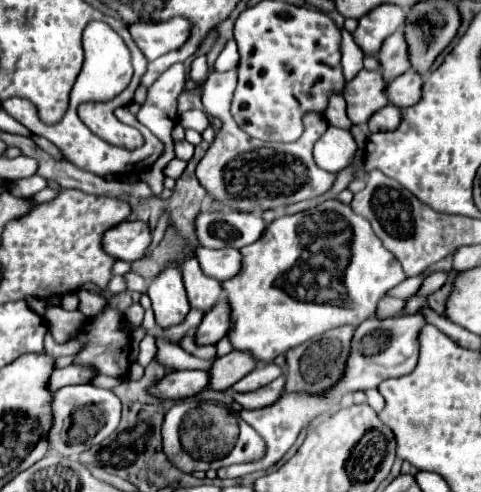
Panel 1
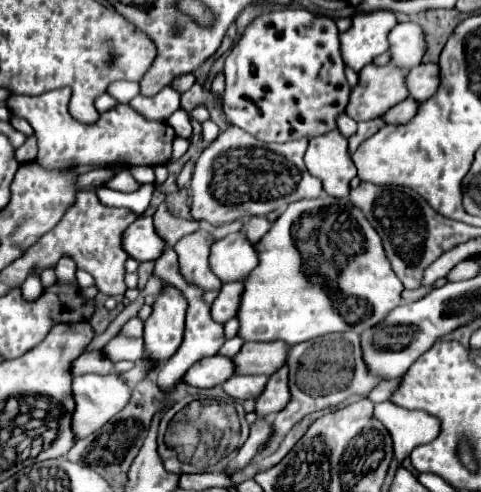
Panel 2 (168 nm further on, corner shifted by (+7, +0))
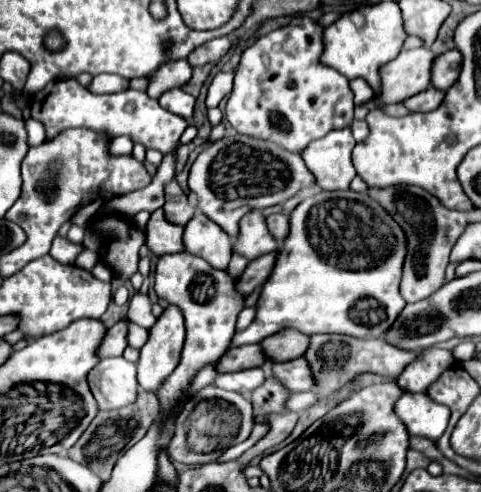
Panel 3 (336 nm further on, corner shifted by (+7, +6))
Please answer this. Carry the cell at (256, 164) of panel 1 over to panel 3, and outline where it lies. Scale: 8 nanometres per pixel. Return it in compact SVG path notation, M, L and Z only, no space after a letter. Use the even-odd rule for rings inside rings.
M243 134L221 138L207 146L189 172L189 188L197 194L197 208L217 222L233 240L237 238L237 224L245 212L283 204L311 184L315 184L315 178L299 154Z

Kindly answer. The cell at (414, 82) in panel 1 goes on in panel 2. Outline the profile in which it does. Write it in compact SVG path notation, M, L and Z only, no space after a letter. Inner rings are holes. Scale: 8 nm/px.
M419 64L411 68L405 78L409 96L417 102L425 102L431 98L439 86L439 66L437 64Z

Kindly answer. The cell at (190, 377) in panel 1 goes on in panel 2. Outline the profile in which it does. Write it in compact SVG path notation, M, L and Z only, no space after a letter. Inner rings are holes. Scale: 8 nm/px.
M211 356L203 358L201 362L193 364L187 372L183 382L195 388L213 388L217 384L223 384L227 378L233 376L233 362L231 358L223 356Z

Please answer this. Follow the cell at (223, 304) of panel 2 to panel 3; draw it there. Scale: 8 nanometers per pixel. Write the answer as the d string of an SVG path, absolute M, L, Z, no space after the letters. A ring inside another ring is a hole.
M269 252L265 256L259 256L257 260L251 260L251 264L245 268L245 272L237 282L237 290L243 296L249 296L257 286L265 284L265 280L269 278L269 272L273 270L275 260L277 260L277 252Z

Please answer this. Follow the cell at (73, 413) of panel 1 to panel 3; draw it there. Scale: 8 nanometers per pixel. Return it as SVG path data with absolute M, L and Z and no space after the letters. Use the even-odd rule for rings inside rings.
M123 356L103 358L89 372L89 386L99 410L129 406L137 398L137 364Z

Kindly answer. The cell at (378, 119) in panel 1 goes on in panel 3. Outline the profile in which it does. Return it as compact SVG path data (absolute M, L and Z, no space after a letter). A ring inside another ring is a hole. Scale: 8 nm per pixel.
M429 86L427 90L423 90L423 92L407 98L403 104L409 110L413 110L413 112L431 112L431 110L439 108L439 104L443 102L443 98L445 98L445 92Z

